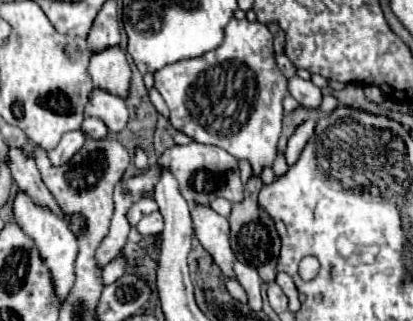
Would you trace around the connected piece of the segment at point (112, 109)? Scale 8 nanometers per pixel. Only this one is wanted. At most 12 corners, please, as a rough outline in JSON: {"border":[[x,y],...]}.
{"border":[[93,88],[85,116],[103,118],[109,130],[127,124],[125,98]]}

